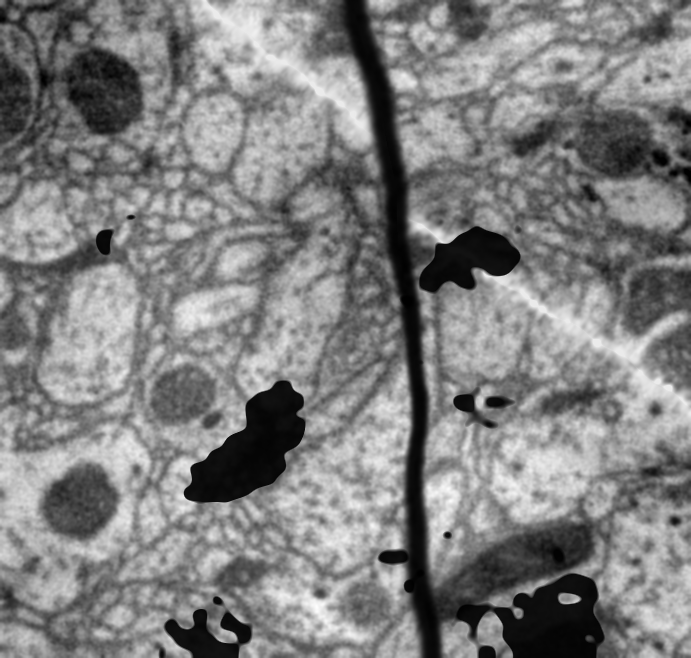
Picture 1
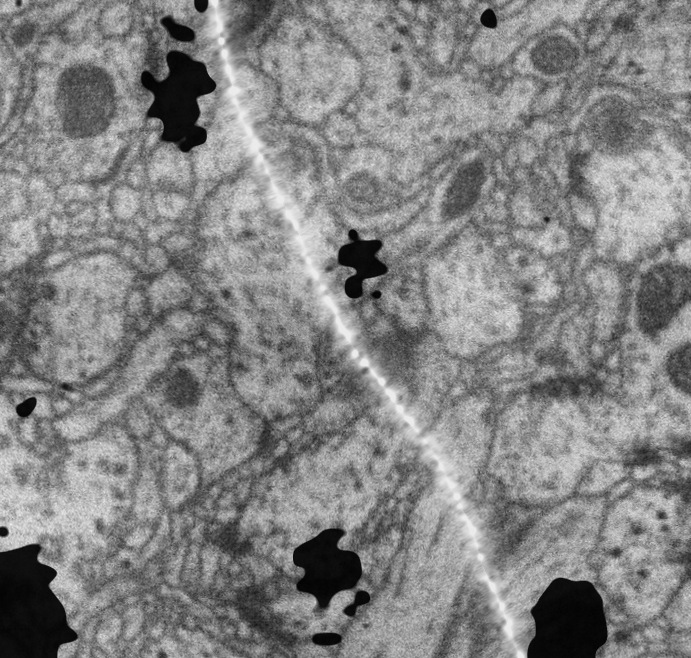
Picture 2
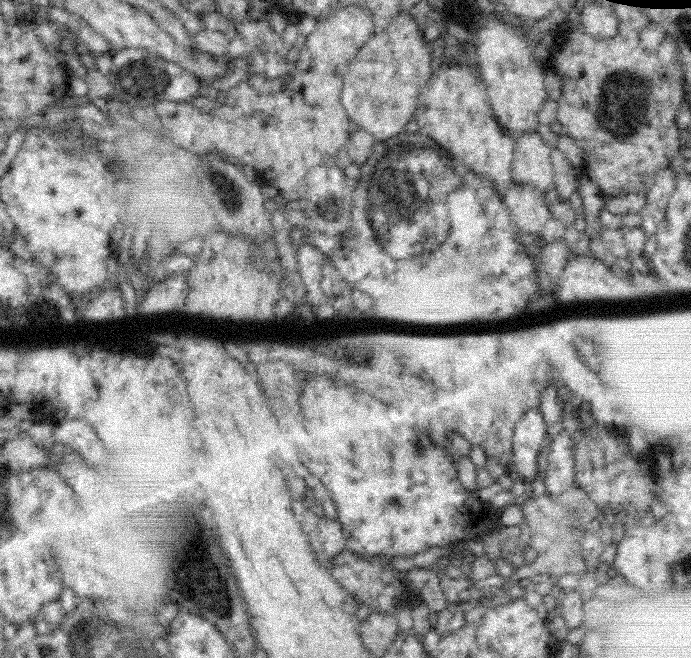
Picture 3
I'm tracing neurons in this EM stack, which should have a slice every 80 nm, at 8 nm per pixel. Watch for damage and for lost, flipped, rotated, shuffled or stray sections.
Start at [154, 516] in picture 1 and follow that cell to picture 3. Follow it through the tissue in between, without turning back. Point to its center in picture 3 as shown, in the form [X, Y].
[559, 477]

